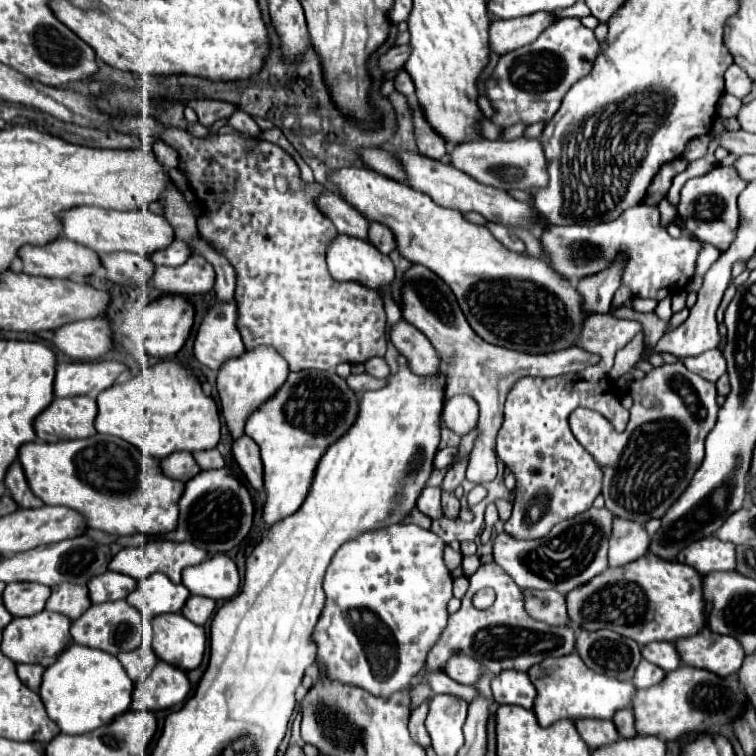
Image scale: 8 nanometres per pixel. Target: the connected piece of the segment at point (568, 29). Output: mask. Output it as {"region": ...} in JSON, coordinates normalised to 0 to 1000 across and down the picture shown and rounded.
{"region":[[[767,25],[733,28],[706,57],[664,73],[653,97],[640,110],[643,128],[653,144],[651,163],[659,168],[677,168],[683,163],[706,165],[728,160],[754,112],[780,94],[786,73],[791,73],[791,52]]]}

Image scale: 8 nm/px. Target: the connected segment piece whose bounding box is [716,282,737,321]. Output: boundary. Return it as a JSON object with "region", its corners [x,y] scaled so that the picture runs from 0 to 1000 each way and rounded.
{"region":[[[966,373],[955,394],[955,401],[952,401],[952,406],[950,406],[950,414],[947,414],[947,422],[950,422],[950,425],[955,425],[955,417],[958,417],[958,409],[963,406],[963,398],[967,398],[970,396],[974,385],[975,385],[974,378],[970,376],[970,373]]]}

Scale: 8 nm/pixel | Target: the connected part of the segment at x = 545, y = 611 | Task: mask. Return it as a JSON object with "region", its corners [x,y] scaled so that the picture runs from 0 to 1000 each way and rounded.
{"region":[[[693,782],[696,784],[696,808],[712,819],[722,821],[728,827],[749,827],[749,795],[746,787],[738,787],[735,782]]]}

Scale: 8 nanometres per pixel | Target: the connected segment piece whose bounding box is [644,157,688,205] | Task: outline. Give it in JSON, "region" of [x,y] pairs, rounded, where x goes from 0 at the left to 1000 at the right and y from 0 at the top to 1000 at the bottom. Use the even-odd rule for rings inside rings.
{"region":[[[897,208],[897,210],[892,210],[892,213],[884,213],[881,218],[876,218],[876,224],[873,224],[873,226],[868,229],[868,234],[862,237],[860,250],[857,250],[854,261],[852,261],[852,266],[860,269],[860,271],[868,271],[868,269],[884,255],[884,250],[886,250],[886,245],[889,245],[889,237],[892,237],[897,229],[902,229],[907,221],[910,221],[910,213],[902,210],[902,208]]]}

